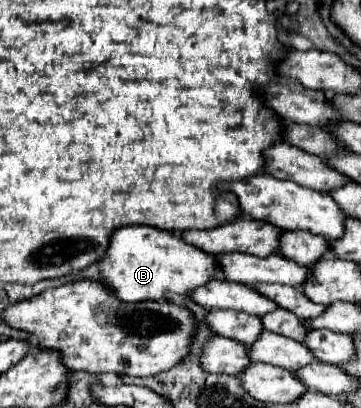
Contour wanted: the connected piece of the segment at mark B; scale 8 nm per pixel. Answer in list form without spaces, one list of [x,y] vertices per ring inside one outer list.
[[[125,226],[113,232],[105,258],[97,264],[103,282],[125,302],[167,300],[167,294],[189,294],[209,282],[217,272],[217,256],[205,254],[169,230],[151,226]]]

